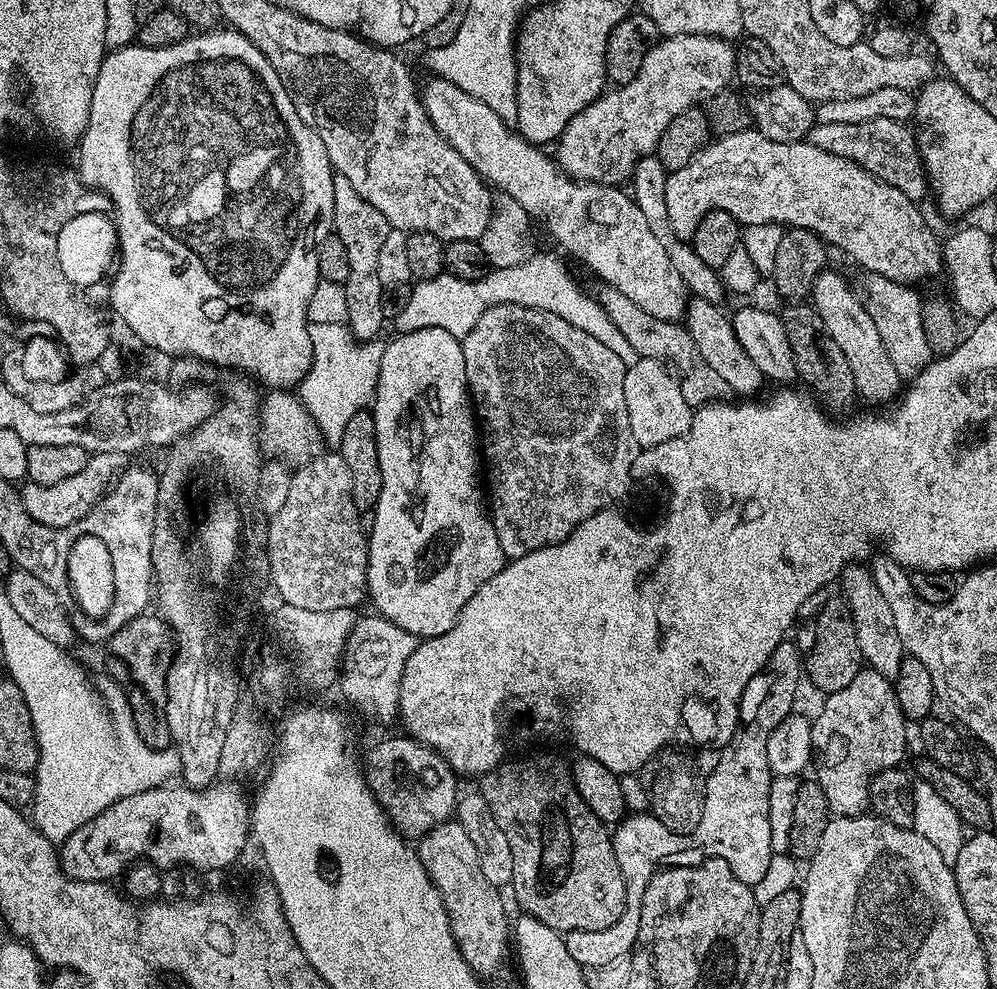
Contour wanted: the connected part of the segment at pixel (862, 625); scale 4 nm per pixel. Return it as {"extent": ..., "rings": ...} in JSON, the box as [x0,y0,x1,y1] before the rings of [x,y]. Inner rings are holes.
{"extent":[838,562,905,681],"rings":[[[853,562],[840,573],[838,585],[839,595],[848,603],[850,614],[854,618],[854,634],[858,634],[858,646],[863,663],[882,674],[887,680],[895,681],[898,666],[904,661],[905,651],[902,638],[898,638],[898,626],[894,622],[894,614],[882,590],[878,590],[878,582],[874,582],[871,567],[860,562]]]}

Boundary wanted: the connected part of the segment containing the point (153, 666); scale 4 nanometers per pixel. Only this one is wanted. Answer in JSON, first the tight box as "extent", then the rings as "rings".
{"extent":[102,614,176,693],"rings":[[[145,614],[121,624],[112,633],[112,644],[102,649],[104,668],[111,679],[125,690],[136,687],[140,692],[159,693],[164,687],[167,670],[175,656],[176,644],[170,625],[156,614]]]}

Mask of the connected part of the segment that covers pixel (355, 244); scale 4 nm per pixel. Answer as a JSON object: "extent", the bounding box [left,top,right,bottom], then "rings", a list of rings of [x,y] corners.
{"extent":[334,175,388,340],"rings":[[[334,175],[334,235],[346,246],[346,258],[350,262],[350,278],[343,284],[346,290],[346,310],[348,329],[357,340],[375,340],[381,335],[380,327],[386,324],[382,314],[382,294],[384,287],[378,278],[378,254],[386,242],[388,223],[382,210],[374,210],[347,178]]]}

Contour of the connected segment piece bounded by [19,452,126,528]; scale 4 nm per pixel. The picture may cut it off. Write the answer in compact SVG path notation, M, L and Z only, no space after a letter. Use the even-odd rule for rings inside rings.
M94 452L89 455L86 466L78 470L78 474L73 474L71 478L66 478L62 482L54 482L54 486L25 483L23 485L25 488L19 489L20 501L26 514L30 514L34 522L47 528L65 528L71 524L77 524L79 520L90 515L92 509L104 497L105 492L111 489L125 467L126 456L122 453Z

